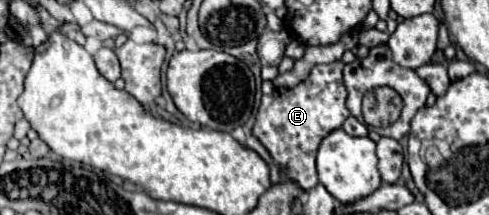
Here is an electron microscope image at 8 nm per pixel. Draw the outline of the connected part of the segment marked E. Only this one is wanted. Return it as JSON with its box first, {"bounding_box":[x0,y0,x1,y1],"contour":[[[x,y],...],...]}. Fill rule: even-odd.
{"bounding_box":[254,61,350,191],"contour":[[[342,61],[330,65],[314,65],[310,75],[294,85],[276,89],[272,95],[262,95],[260,109],[256,113],[254,137],[268,149],[272,159],[278,163],[280,173],[286,179],[294,179],[302,191],[310,191],[318,185],[316,175],[316,151],[320,141],[350,117],[346,107],[346,87],[342,83]]]}

